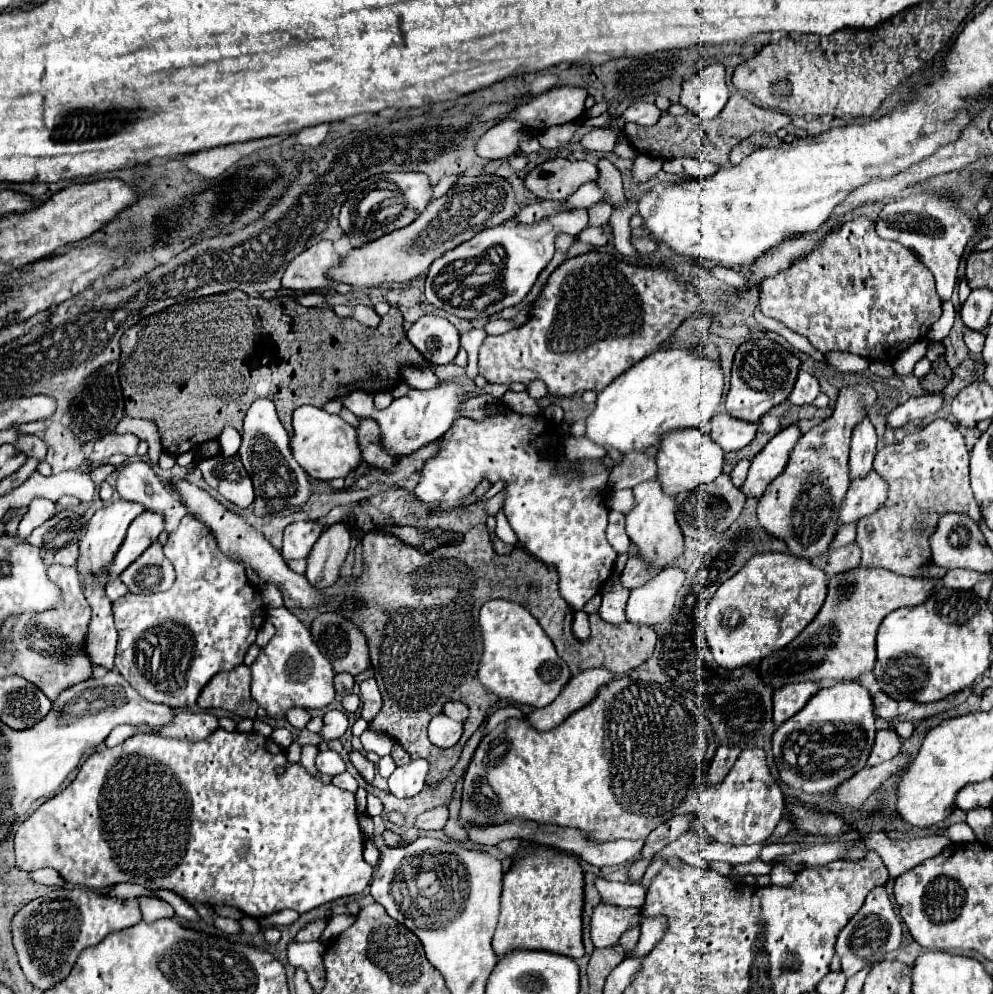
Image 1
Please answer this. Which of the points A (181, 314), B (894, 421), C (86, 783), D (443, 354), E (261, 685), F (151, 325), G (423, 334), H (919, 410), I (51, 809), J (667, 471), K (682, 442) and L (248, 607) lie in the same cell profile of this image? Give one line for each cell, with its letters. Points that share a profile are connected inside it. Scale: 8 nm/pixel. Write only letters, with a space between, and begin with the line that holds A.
A F
B H
C I
D G
E
J K
L

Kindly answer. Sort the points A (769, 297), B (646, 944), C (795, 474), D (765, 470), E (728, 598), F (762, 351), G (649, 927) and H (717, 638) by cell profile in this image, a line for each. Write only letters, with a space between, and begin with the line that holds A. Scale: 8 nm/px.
A
B G
C
D
E H
F

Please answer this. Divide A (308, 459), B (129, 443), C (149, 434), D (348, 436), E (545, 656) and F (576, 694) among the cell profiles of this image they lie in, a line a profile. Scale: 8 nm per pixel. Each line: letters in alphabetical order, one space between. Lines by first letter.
A D
B
C
E
F

